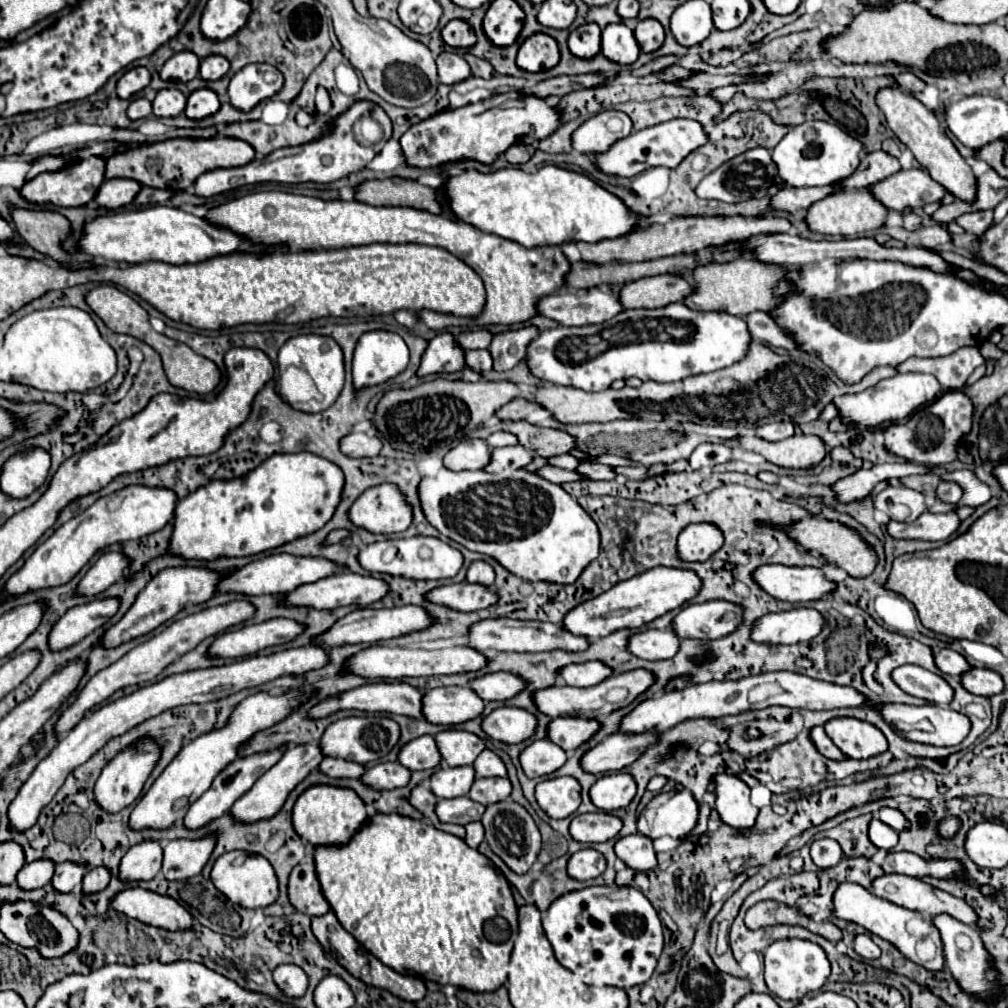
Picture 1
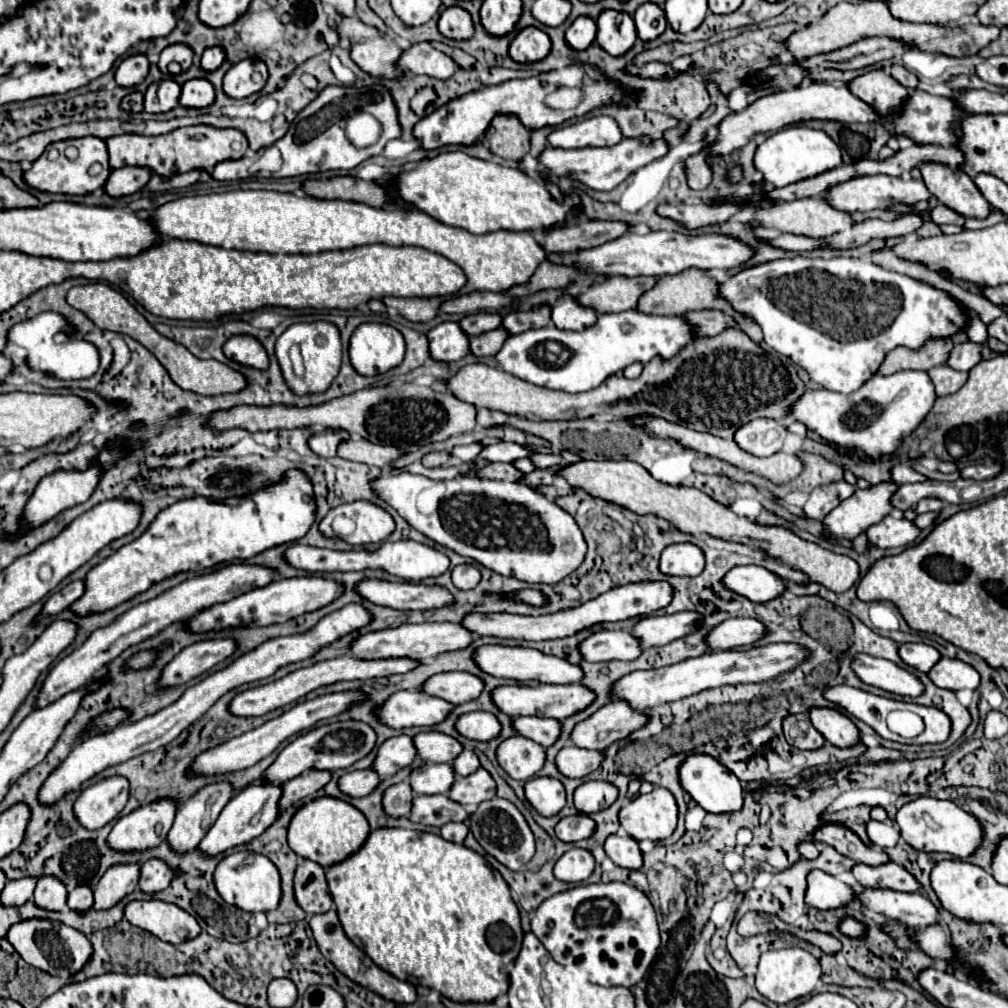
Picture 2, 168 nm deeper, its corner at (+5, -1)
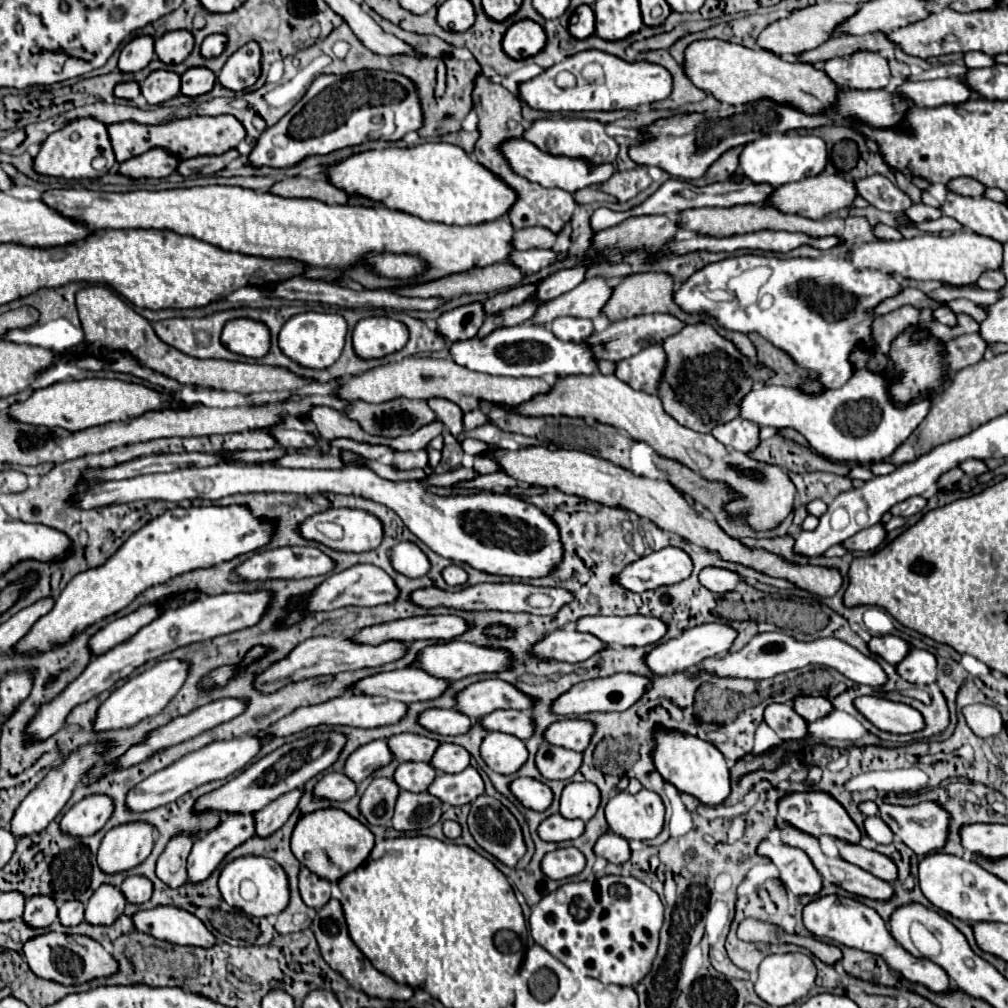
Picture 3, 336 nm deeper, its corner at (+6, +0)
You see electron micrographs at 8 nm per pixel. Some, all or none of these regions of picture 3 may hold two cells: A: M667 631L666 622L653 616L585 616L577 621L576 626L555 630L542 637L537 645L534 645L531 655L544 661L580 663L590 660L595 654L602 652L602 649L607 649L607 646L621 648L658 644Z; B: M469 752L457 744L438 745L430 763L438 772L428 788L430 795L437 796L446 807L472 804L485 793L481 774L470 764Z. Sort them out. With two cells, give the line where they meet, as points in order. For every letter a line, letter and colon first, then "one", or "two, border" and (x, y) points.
A: two, border (575, 626), (577, 630), (587, 631), (609, 645)
B: two, border (470, 765), (458, 772), (438, 773)

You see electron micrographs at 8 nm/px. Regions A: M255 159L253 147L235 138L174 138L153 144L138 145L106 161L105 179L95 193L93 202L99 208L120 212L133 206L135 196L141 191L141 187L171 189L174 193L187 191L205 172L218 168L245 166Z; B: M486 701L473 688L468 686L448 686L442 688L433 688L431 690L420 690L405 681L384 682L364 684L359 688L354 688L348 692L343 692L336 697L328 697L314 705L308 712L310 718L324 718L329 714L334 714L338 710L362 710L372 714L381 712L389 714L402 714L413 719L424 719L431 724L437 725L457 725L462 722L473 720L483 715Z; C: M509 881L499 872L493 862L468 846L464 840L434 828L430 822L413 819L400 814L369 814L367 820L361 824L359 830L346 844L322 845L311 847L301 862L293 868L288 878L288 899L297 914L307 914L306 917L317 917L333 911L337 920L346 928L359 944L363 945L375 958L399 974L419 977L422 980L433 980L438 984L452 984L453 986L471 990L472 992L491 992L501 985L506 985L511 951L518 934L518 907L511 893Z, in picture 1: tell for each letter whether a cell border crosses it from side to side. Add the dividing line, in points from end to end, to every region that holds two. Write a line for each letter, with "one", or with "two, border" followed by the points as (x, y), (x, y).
A: two, border (105, 179), (126, 177), (134, 179), (142, 186)
B: two, border (424, 691), (422, 694), (422, 716), (424, 718)
C: two, border (310, 850), (319, 887), (331, 910)

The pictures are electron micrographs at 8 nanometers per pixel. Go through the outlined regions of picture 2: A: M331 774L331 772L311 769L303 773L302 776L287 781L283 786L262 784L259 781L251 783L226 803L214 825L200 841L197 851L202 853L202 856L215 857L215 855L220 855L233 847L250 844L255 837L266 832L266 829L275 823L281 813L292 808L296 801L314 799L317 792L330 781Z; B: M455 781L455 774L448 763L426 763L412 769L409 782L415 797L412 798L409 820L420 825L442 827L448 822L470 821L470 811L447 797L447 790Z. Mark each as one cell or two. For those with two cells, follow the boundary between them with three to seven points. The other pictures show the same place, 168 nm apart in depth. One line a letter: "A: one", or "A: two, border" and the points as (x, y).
A: two, border (281, 786), (281, 793), (277, 799), (277, 811), (280, 814)
B: two, border (446, 794), (430, 794), (415, 795)

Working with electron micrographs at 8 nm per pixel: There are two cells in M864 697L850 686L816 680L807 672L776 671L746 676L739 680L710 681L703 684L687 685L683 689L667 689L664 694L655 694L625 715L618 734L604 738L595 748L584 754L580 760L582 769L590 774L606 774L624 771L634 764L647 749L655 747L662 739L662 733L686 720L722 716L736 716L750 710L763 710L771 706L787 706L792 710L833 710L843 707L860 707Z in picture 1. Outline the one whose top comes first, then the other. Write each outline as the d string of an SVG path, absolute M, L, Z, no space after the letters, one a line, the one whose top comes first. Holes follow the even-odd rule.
M776 671L746 676L739 680L710 681L703 684L687 685L683 689L667 689L664 694L655 694L625 715L620 732L627 734L643 731L668 731L695 718L716 720L722 716L736 716L750 710L763 710L771 706L787 706L792 710L833 710L843 707L860 707L864 697L850 686L816 680L807 672Z
M643 731L627 734L618 732L604 738L580 760L582 769L590 774L624 771L634 764L647 749L655 747L662 739L661 731Z

